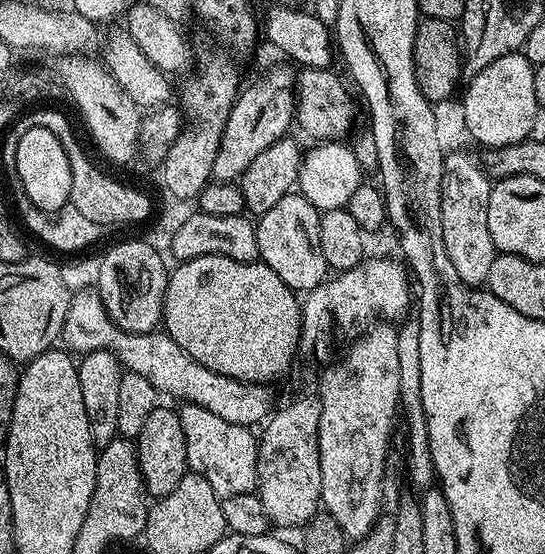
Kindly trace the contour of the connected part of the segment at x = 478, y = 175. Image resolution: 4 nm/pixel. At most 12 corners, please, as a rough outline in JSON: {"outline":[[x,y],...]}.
{"outline":[[467,152],[443,158],[441,234],[461,282],[484,283],[497,251],[492,177]]}

